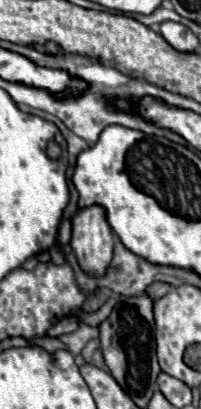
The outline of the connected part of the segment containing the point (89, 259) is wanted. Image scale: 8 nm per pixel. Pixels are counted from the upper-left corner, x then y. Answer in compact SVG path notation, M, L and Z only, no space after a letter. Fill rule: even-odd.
M94 204L80 208L72 218L70 246L84 272L102 276L112 260L112 228L104 208Z

